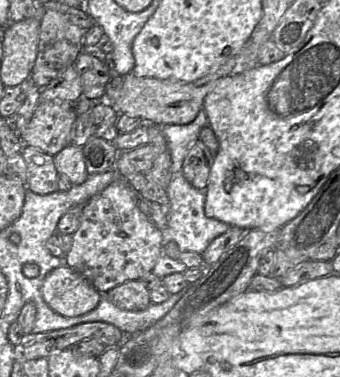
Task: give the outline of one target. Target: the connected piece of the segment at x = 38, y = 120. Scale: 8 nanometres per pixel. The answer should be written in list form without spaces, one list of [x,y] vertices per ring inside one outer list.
[[[64,100],[41,101],[20,134],[24,146],[55,156],[71,144],[71,129],[77,117],[75,104]]]

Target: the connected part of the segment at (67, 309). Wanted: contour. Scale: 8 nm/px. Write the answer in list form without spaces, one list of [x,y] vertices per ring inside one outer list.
[[[67,265],[47,274],[41,293],[46,304],[65,317],[84,315],[95,309],[101,299],[101,293]]]

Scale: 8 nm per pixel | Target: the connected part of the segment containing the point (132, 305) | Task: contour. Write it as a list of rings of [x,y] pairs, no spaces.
[[[140,280],[126,281],[105,295],[115,306],[128,311],[144,310],[151,304],[149,290]]]

